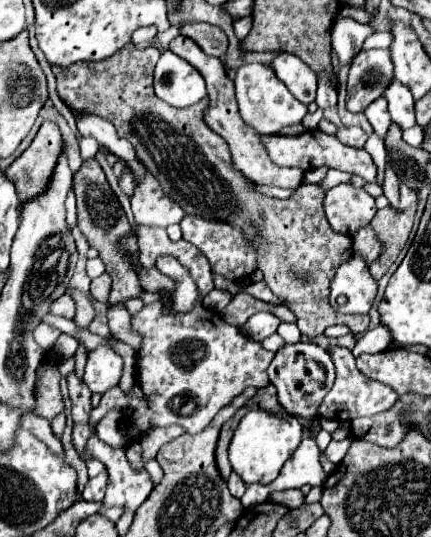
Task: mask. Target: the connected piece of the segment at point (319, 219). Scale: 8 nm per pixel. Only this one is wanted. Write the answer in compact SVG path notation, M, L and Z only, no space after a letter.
M125 45L109 57L107 61L77 61L75 65L69 65L67 69L53 67L53 73L57 77L57 91L59 97L67 107L71 107L77 113L83 115L99 115L113 123L117 129L117 135L131 141L139 163L145 165L145 169L157 177L157 181L163 185L163 193L171 197L187 215L203 217L207 221L227 221L229 225L235 225L243 237L251 245L255 245L257 251L257 267L265 275L265 283L269 289L281 299L283 305L287 305L295 317L299 331L313 339L321 335L329 325L343 323L351 329L351 333L365 333L369 327L369 317L365 315L341 315L329 305L329 289L331 281L343 263L343 257L351 257L351 237L345 233L335 233L325 217L323 209L323 195L325 191L319 185L301 185L289 199L277 199L269 197L261 191L257 191L257 185L253 181L247 181L243 173L235 173L231 169L231 151L227 149L227 141L213 133L207 123L203 121L203 109L207 109L207 97L203 101L195 103L187 109L175 109L167 105L165 101L157 99L153 91L153 69L159 61L161 51L155 47L137 49L135 45Z

